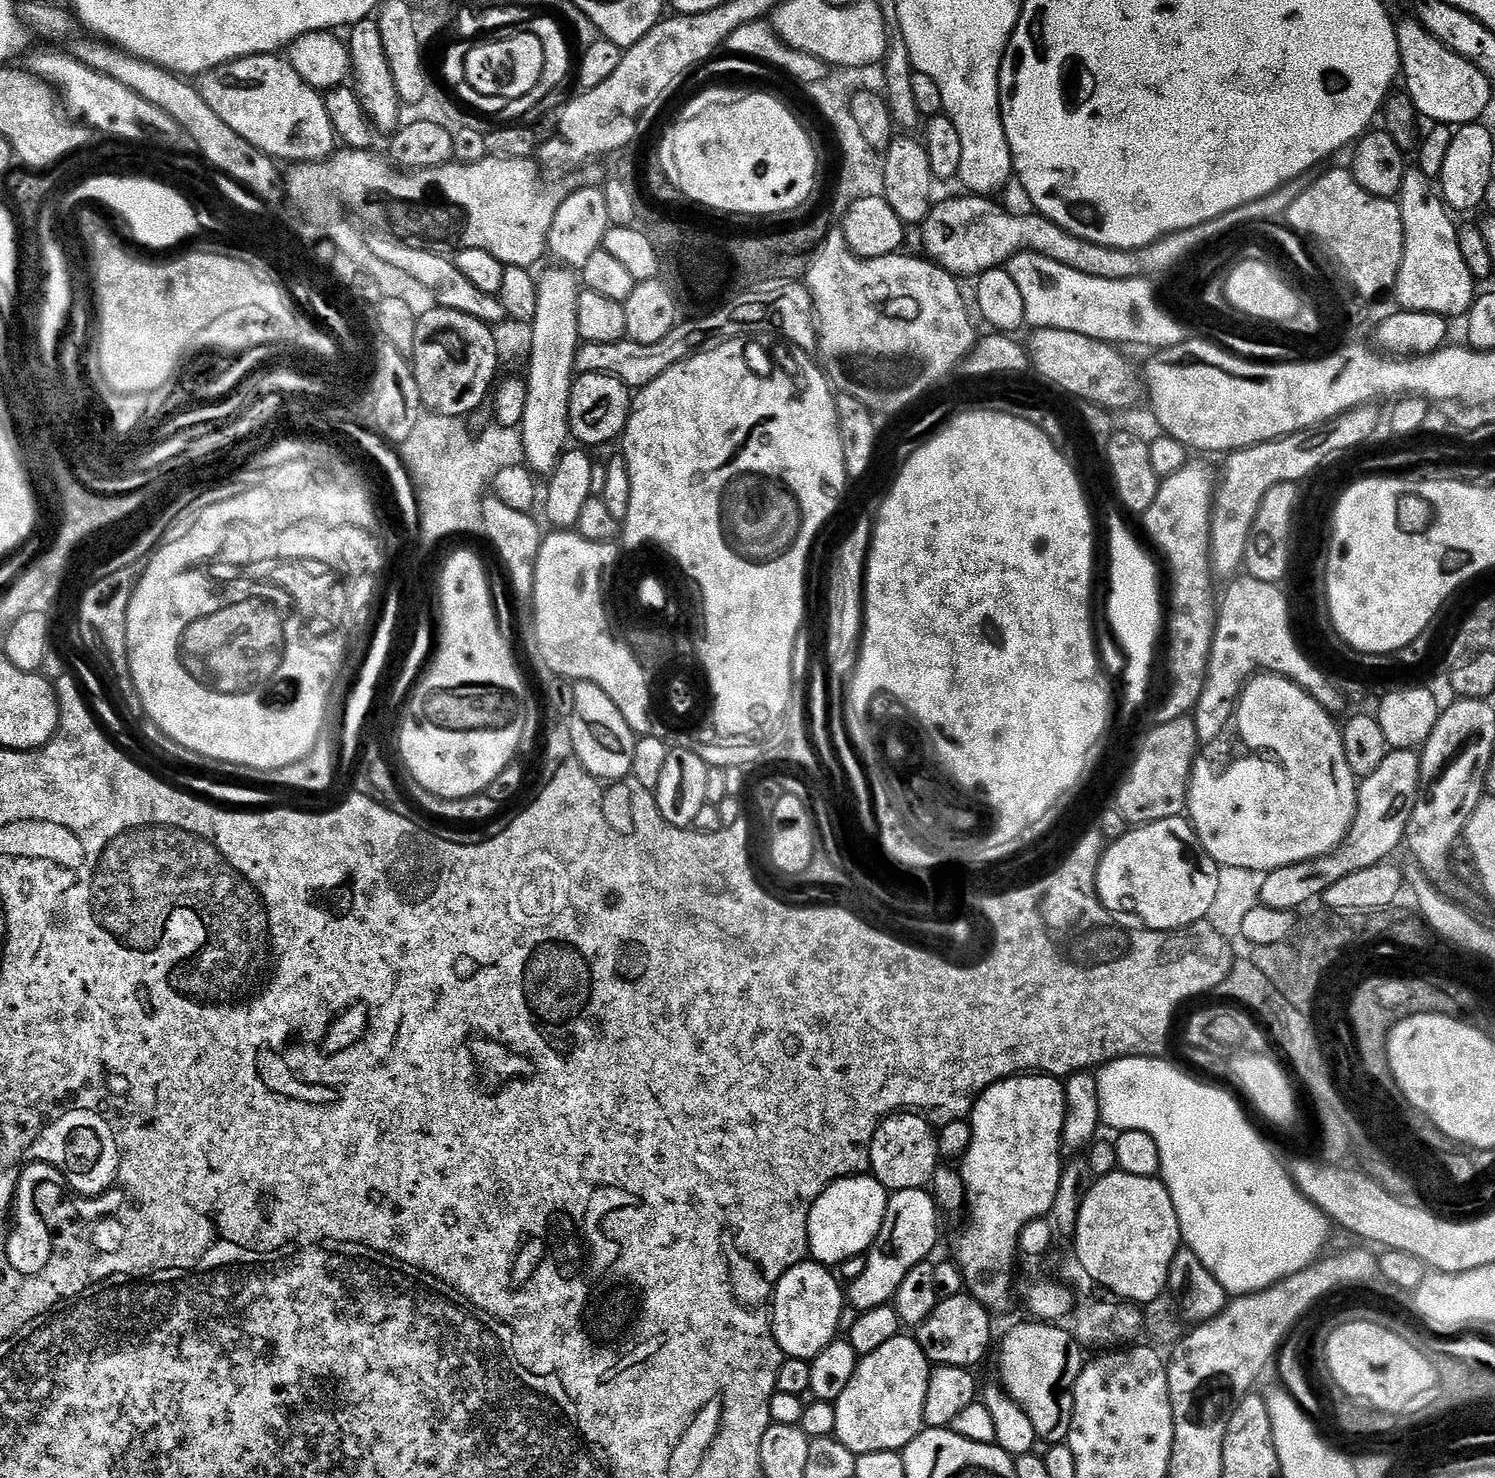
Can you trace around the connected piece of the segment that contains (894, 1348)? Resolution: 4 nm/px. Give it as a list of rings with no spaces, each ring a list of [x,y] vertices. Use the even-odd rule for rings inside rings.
[[[907,1334],[890,1338],[890,1342],[878,1346],[878,1350],[863,1353],[850,1382],[834,1401],[836,1439],[856,1457],[875,1452],[900,1452],[926,1427],[926,1386],[930,1386],[932,1369],[920,1343]]]

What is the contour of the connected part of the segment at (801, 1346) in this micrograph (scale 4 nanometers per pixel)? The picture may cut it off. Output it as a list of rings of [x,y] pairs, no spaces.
[[[805,1262],[786,1270],[777,1282],[770,1301],[770,1319],[772,1336],[785,1357],[811,1362],[837,1339],[836,1331],[846,1309],[846,1292],[841,1281],[828,1272],[823,1264]]]

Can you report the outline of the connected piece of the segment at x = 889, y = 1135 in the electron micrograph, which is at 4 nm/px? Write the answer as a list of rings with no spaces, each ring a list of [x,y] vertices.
[[[904,1110],[880,1121],[868,1147],[868,1164],[871,1175],[889,1193],[898,1190],[928,1188],[934,1170],[941,1163],[939,1142],[933,1125],[923,1115]]]

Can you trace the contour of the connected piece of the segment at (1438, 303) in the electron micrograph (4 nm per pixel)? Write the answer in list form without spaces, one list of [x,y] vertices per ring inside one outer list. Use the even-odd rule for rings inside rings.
[[[1418,166],[1405,167],[1398,203],[1402,214],[1404,253],[1394,289],[1394,297],[1400,303],[1397,305],[1406,311],[1429,312],[1445,318],[1467,313],[1478,295],[1478,284],[1472,279],[1470,270],[1462,259],[1462,249],[1458,247],[1458,224],[1452,221],[1453,213],[1438,191],[1433,177],[1426,175]]]

